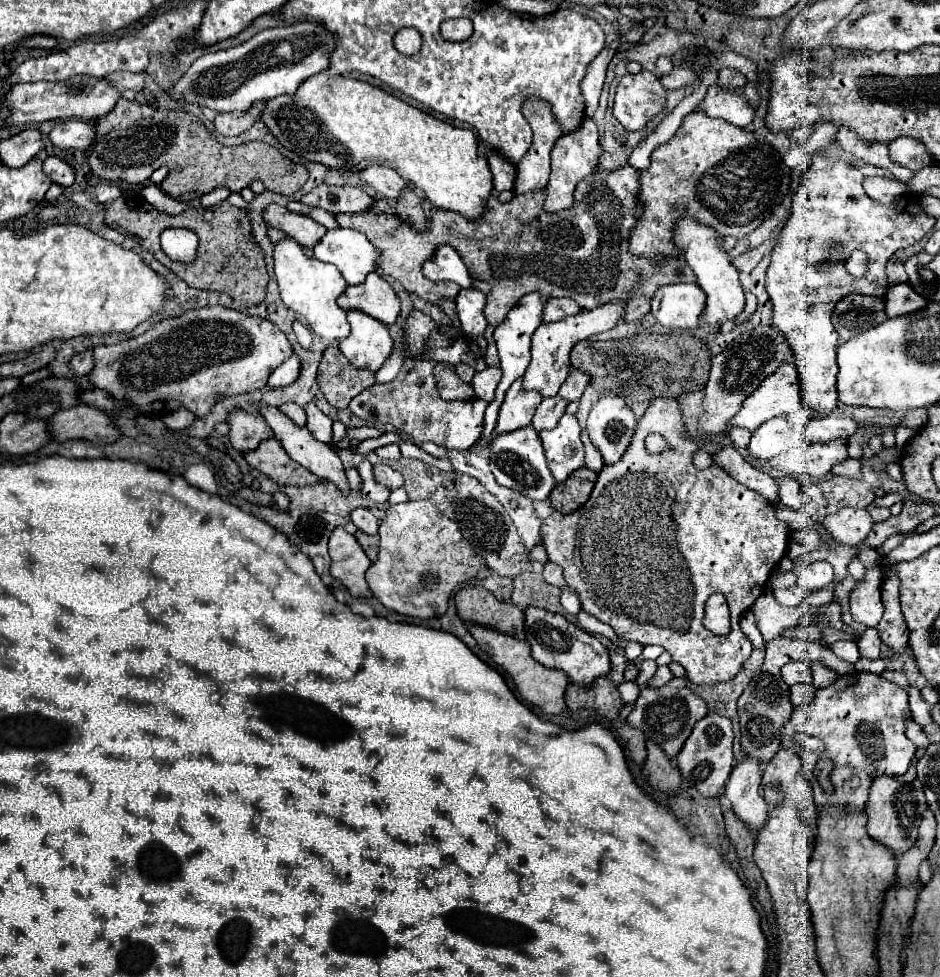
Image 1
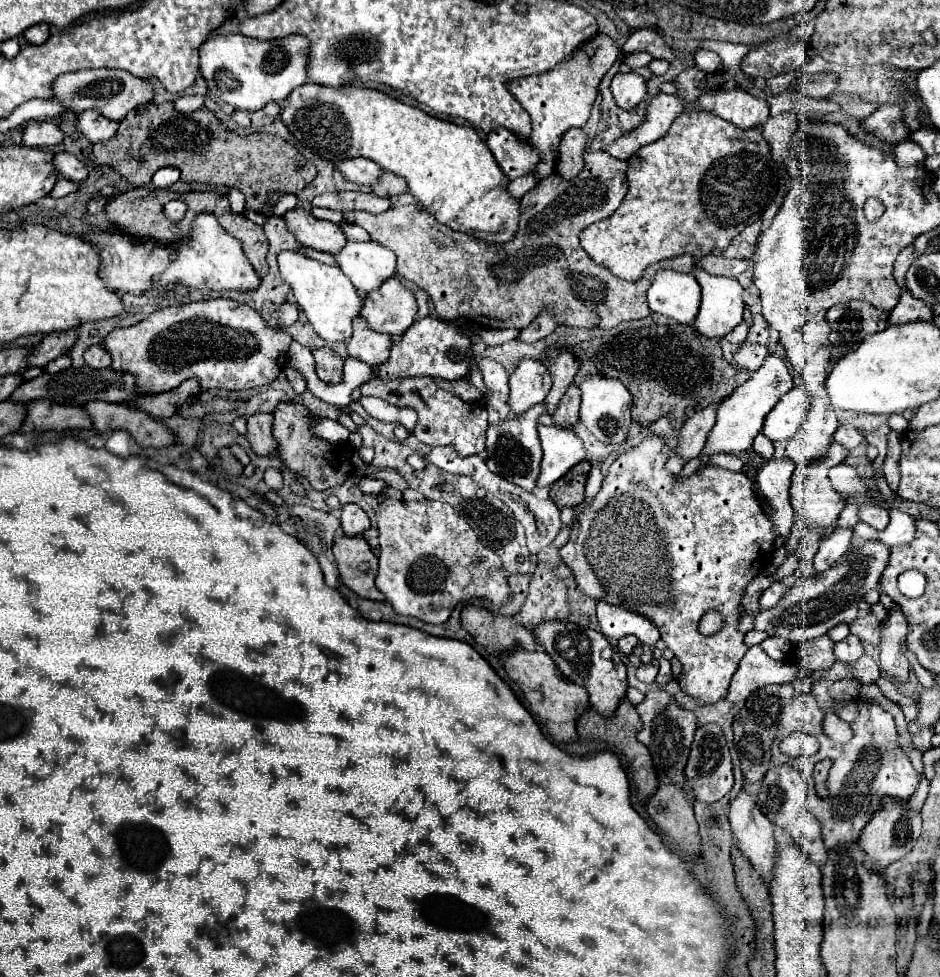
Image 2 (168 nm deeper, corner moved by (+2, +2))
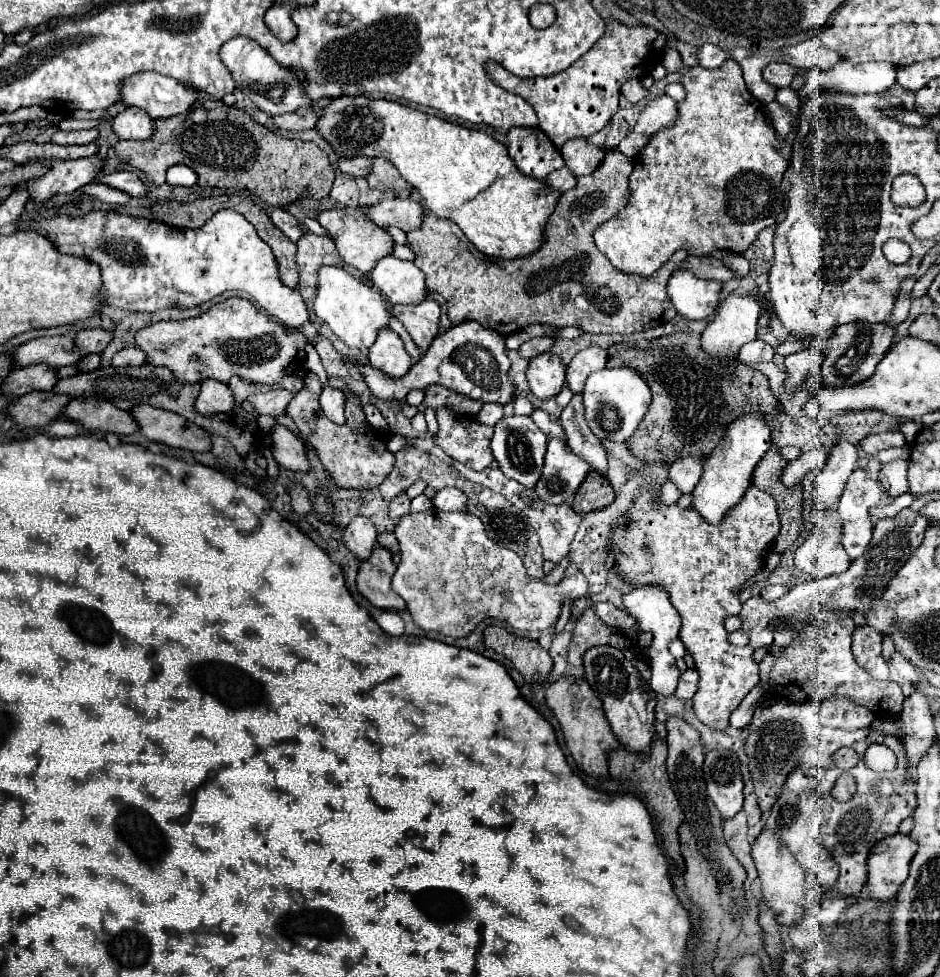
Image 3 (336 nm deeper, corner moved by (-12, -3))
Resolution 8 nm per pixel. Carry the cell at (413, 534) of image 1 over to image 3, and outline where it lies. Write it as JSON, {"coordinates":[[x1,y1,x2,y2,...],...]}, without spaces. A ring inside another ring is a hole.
{"coordinates":[[434,508,434,512,428,510,420,514,408,514,398,520,394,534,400,542,402,562,398,564,392,578,392,588,404,598,416,626,426,632,442,632,444,636,464,638,486,618,496,618,520,632,544,632,558,622,562,604,566,600,576,600,588,596,590,592,590,584,582,572,566,576,558,584,546,584,542,580,530,578,522,558,510,548,488,538,482,520,470,512,442,512]]}

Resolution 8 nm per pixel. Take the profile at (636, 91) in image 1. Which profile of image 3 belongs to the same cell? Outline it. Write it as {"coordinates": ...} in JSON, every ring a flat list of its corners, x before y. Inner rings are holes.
{"coordinates":[[626,80,624,82,624,86,620,88,620,92,632,102,632,104,638,104,638,102,642,102,644,98,646,98,646,88,640,84,640,80]]}

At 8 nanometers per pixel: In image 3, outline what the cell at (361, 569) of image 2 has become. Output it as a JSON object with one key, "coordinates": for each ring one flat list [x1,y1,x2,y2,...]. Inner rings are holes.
{"coordinates":[[376,546,372,550,372,556,360,564,358,570,358,590,360,594,376,608,382,610,406,610,404,600,392,590,390,582,394,576,394,562,390,550]]}

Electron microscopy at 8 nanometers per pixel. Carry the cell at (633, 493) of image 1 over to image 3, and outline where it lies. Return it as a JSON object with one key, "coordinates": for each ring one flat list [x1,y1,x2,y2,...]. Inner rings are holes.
{"coordinates":[[752,484,742,502,726,514,722,524,712,526,692,508,660,506,658,494,644,490,636,496,634,510,630,510,628,516,632,518,628,526,614,528,608,564,614,564,620,576,632,582,632,586,662,584,668,590,672,606,682,616,680,638,700,674,698,692,692,698,694,712,698,720,712,730,726,730,730,726,730,714,760,678,758,664,752,660,754,650,750,646,738,648,728,642,724,618,740,612,740,600,734,588,750,580,764,566,770,544,780,530,776,502,770,494]]}

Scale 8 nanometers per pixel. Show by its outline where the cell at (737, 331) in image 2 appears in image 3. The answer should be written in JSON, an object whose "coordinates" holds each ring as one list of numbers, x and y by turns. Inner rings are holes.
{"coordinates":[[754,340,754,342,748,342,742,346,740,350,740,356,742,356,742,364,754,364,754,362,770,362,772,356,774,356,774,348,760,342,760,340]]}

